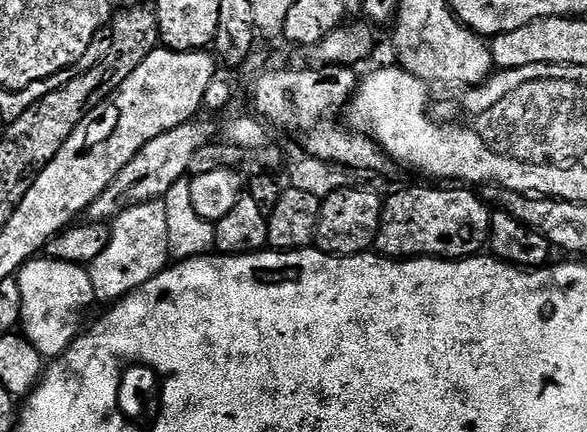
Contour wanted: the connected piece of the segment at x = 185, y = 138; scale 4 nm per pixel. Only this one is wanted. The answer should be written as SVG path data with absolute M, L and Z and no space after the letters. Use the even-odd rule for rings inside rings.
M194 117L188 123L179 125L159 137L155 141L147 141L135 157L111 181L111 185L89 206L88 218L93 221L112 221L121 211L153 199L164 200L168 190L181 178L187 175L188 162L199 149L214 142L217 127L209 119Z

